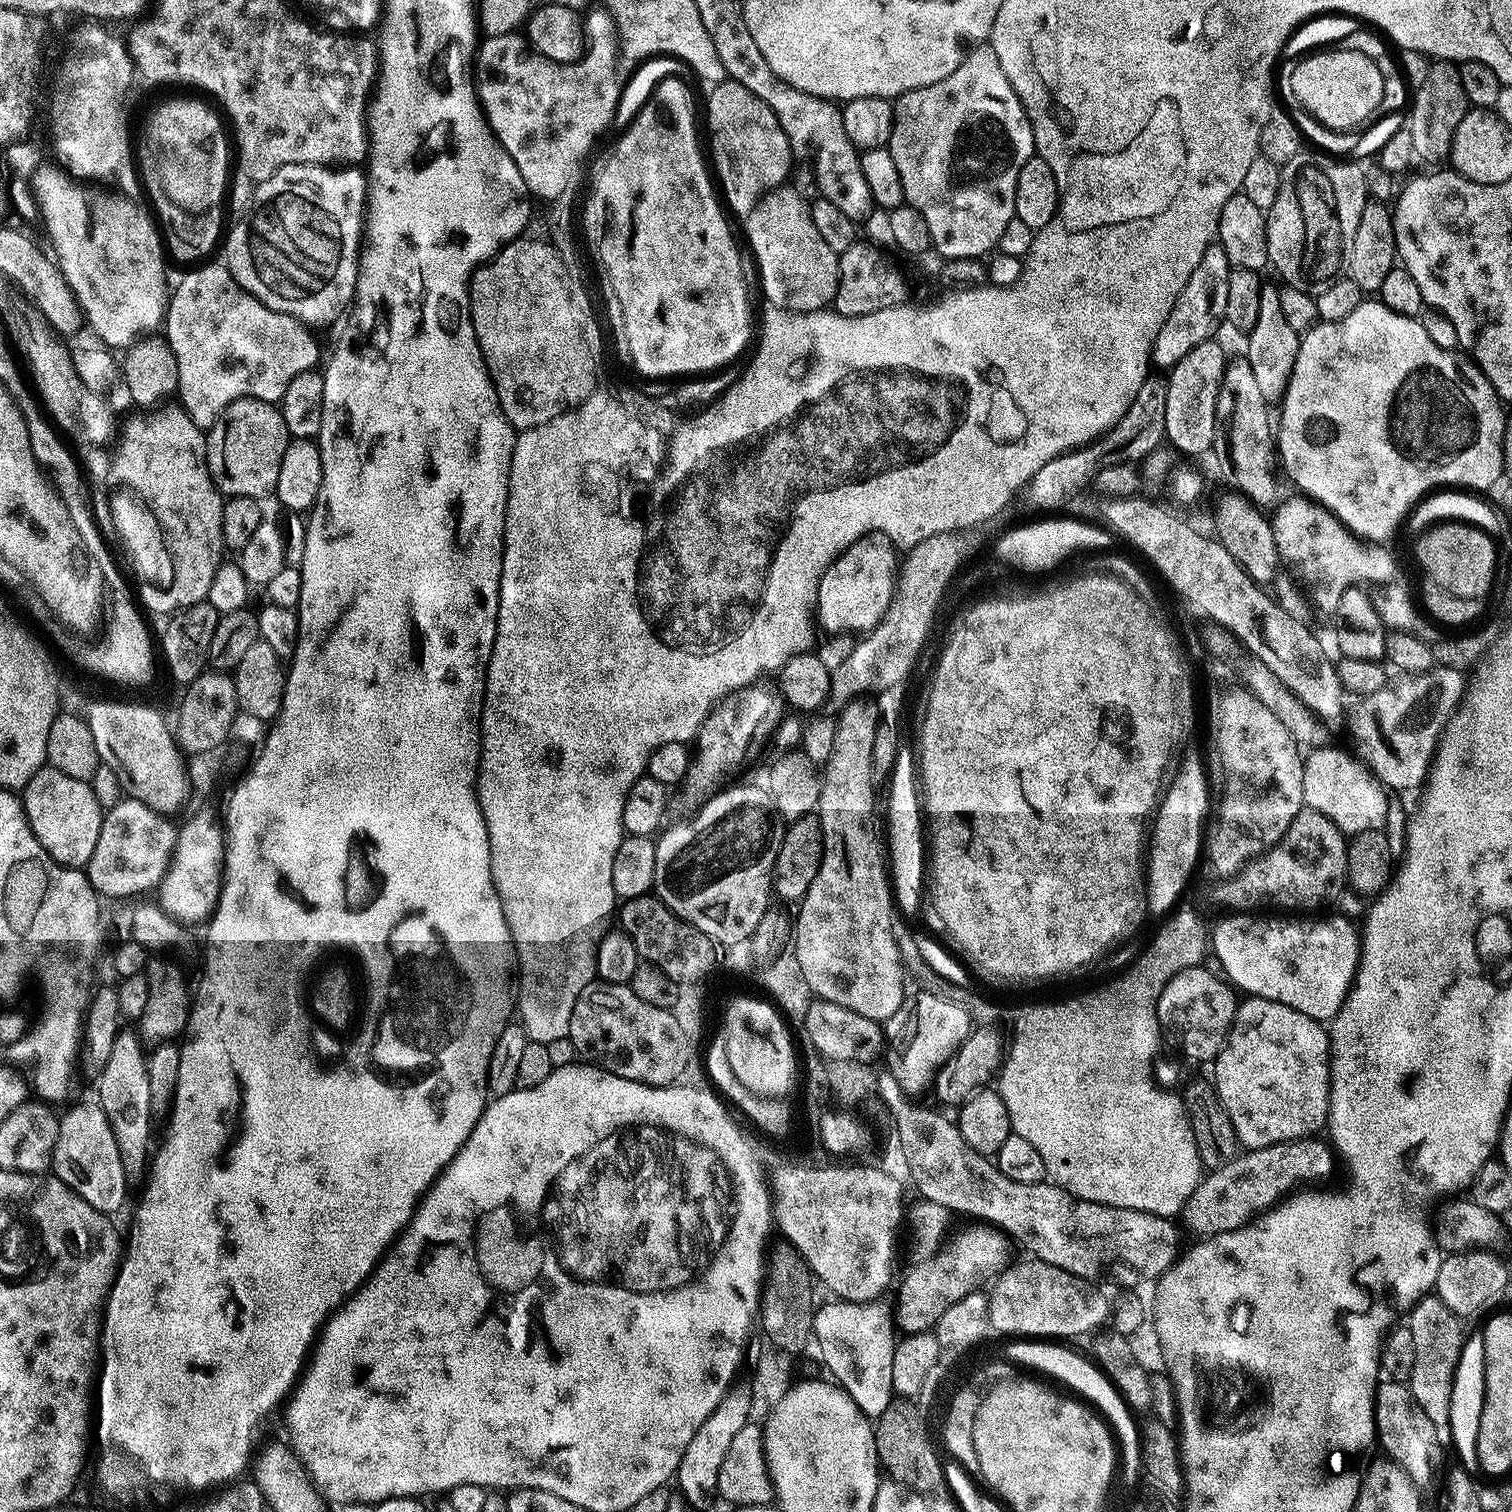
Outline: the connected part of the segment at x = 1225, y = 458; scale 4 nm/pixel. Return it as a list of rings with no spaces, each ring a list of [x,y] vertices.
[[[1246,358],[1240,360],[1229,359],[1224,366],[1224,378],[1218,392],[1218,406],[1216,407],[1216,443],[1214,457],[1220,463],[1220,472],[1229,484],[1229,489],[1244,496],[1252,505],[1261,510],[1268,510],[1277,503],[1276,472],[1278,476],[1278,453],[1274,439],[1274,424],[1268,421],[1270,401],[1262,394],[1254,375],[1254,366]]]

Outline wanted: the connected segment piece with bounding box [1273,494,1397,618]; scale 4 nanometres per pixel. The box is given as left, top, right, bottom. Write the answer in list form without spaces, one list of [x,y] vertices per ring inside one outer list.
[[[1292,494],[1289,500],[1283,500],[1279,501],[1274,510],[1276,549],[1286,568],[1292,571],[1293,578],[1304,587],[1318,615],[1335,617],[1336,599],[1353,582],[1369,580],[1372,584],[1387,586],[1397,579],[1396,560],[1388,546],[1369,546],[1357,542],[1332,513],[1309,502],[1303,495]]]

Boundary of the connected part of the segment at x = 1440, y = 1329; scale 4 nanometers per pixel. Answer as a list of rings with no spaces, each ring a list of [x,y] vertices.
[[[1435,1294],[1421,1296],[1406,1316],[1406,1325],[1414,1338],[1413,1372],[1406,1383],[1418,1406],[1422,1406],[1426,1418],[1434,1422],[1437,1430],[1447,1429],[1450,1422],[1450,1394],[1454,1389],[1455,1368],[1465,1342],[1464,1324],[1465,1321],[1457,1316],[1455,1310]]]

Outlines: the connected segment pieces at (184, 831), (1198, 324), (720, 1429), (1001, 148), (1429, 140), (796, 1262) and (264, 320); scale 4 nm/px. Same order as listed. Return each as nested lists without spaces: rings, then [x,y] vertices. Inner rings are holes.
[[[207,811],[189,815],[184,828],[179,829],[177,847],[164,879],[158,885],[158,903],[175,920],[207,921],[216,908],[222,883],[224,837],[221,827],[207,816]]]
[[[1213,242],[1202,254],[1202,262],[1194,269],[1194,274],[1190,274],[1190,282],[1182,286],[1182,294],[1174,302],[1174,310],[1170,310],[1170,318],[1158,330],[1158,338],[1154,338],[1152,343],[1151,363],[1156,364],[1163,370],[1171,370],[1194,346],[1202,342],[1213,339],[1219,330],[1220,324],[1225,323],[1226,297],[1230,274],[1232,273],[1232,263],[1226,258],[1226,250],[1222,250],[1219,242]]]
[[[733,1387],[718,1404],[714,1414],[710,1414],[710,1418],[706,1418],[706,1422],[698,1426],[694,1438],[690,1438],[690,1446],[686,1446],[686,1454],[682,1454],[682,1462],[676,1471],[674,1484],[685,1503],[691,1505],[693,1509],[706,1507],[711,1502],[712,1496],[714,1500],[717,1495],[718,1470],[722,1470],[726,1450],[730,1450],[730,1442],[738,1435],[738,1430],[742,1430],[742,1426],[750,1423],[748,1415],[751,1394],[747,1387],[740,1387]]]
[[[988,42],[977,43],[973,48],[976,49],[973,52],[971,49],[965,55],[958,70],[954,70],[954,74],[946,74],[946,78],[942,78],[942,82],[934,82],[930,86],[922,86],[918,90],[910,90],[902,96],[895,97],[892,109],[892,133],[888,139],[887,148],[890,150],[890,158],[894,158],[894,166],[898,166],[898,174],[902,178],[904,199],[912,205],[914,210],[918,210],[922,214],[922,218],[926,218],[926,226],[930,228],[932,248],[940,251],[944,260],[984,258],[999,245],[1002,230],[1006,230],[1007,224],[1016,219],[1014,194],[1018,186],[1018,174],[1021,172],[1022,166],[1026,166],[1026,162],[1036,151],[1032,123],[1028,121],[1028,115],[1024,113],[1024,107],[1018,94],[1014,94],[1014,86],[1010,86],[1010,78],[1006,78],[1006,73],[1002,71],[1002,65],[998,62],[998,54],[994,54],[992,45]]]
[[[1432,62],[1428,65],[1428,73],[1426,74],[1426,78],[1422,82],[1422,86],[1418,86],[1414,89],[1414,95],[1410,100],[1410,109],[1412,108],[1412,113],[1408,112],[1406,116],[1406,127],[1410,130],[1410,138],[1414,142],[1414,154],[1416,155],[1416,160],[1422,162],[1425,160],[1425,165],[1428,166],[1440,166],[1440,164],[1449,159],[1452,155],[1452,143],[1454,142],[1454,130],[1458,130],[1458,122],[1462,122],[1462,118],[1465,114],[1468,113],[1469,110],[1468,99],[1466,98],[1466,90],[1462,90],[1462,78],[1460,77],[1460,69],[1457,67],[1455,63],[1452,62]]]
[[[783,1247],[778,1249],[773,1256],[771,1253],[764,1291],[760,1297],[760,1316],[762,1324],[764,1320],[764,1332],[768,1335],[767,1343],[773,1349],[783,1350],[785,1353],[800,1352],[813,1339],[812,1284],[814,1285],[814,1275],[793,1247]],[[787,1276],[793,1276],[793,1280],[784,1280]]]
[[[211,262],[201,263],[199,266],[193,267],[193,272],[188,272],[180,281],[175,281],[174,287],[171,289],[168,297],[168,314],[162,325],[163,331],[168,331],[166,335],[166,343],[170,346],[170,350],[174,354],[174,358],[178,362],[178,400],[181,400],[183,411],[187,412],[188,417],[194,422],[194,426],[198,426],[201,430],[207,430],[214,426],[214,422],[226,410],[226,406],[230,406],[230,402],[241,400],[243,396],[253,396],[255,400],[261,400],[267,404],[276,404],[279,402],[286,392],[286,388],[290,384],[290,380],[302,374],[303,371],[310,371],[317,367],[316,364],[320,360],[320,344],[312,337],[313,329],[302,321],[296,320],[293,316],[287,316],[281,312],[270,310],[258,298],[250,295],[245,288],[241,286],[235,278],[229,273],[227,267],[223,263],[210,264]]]

